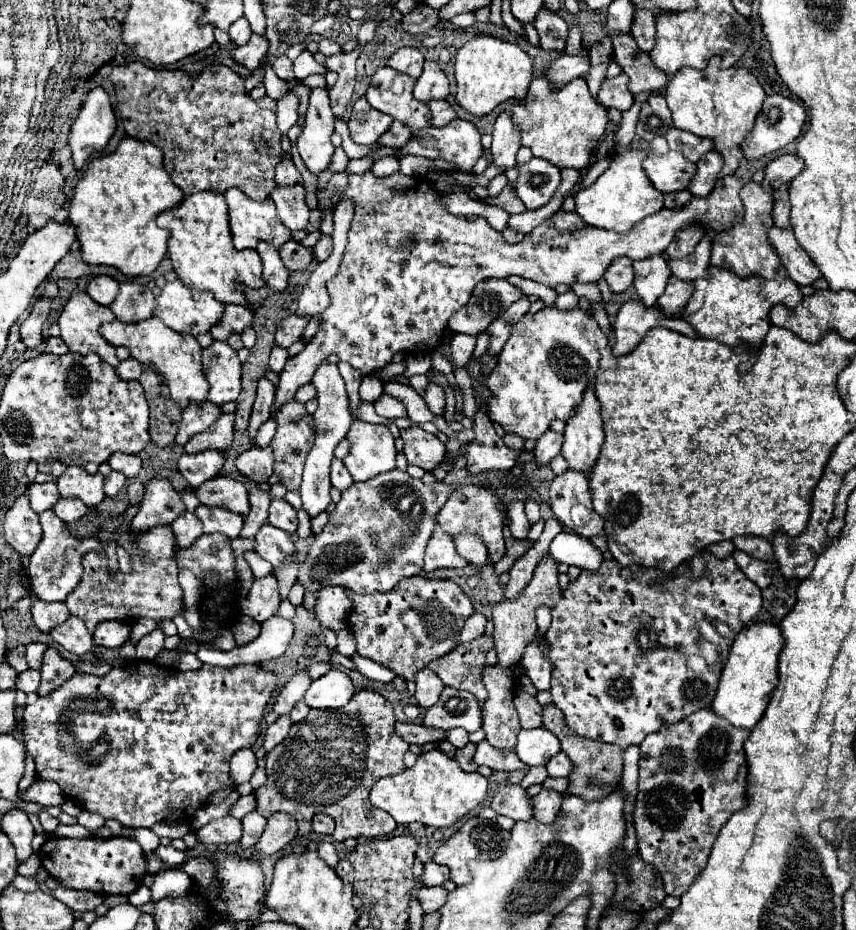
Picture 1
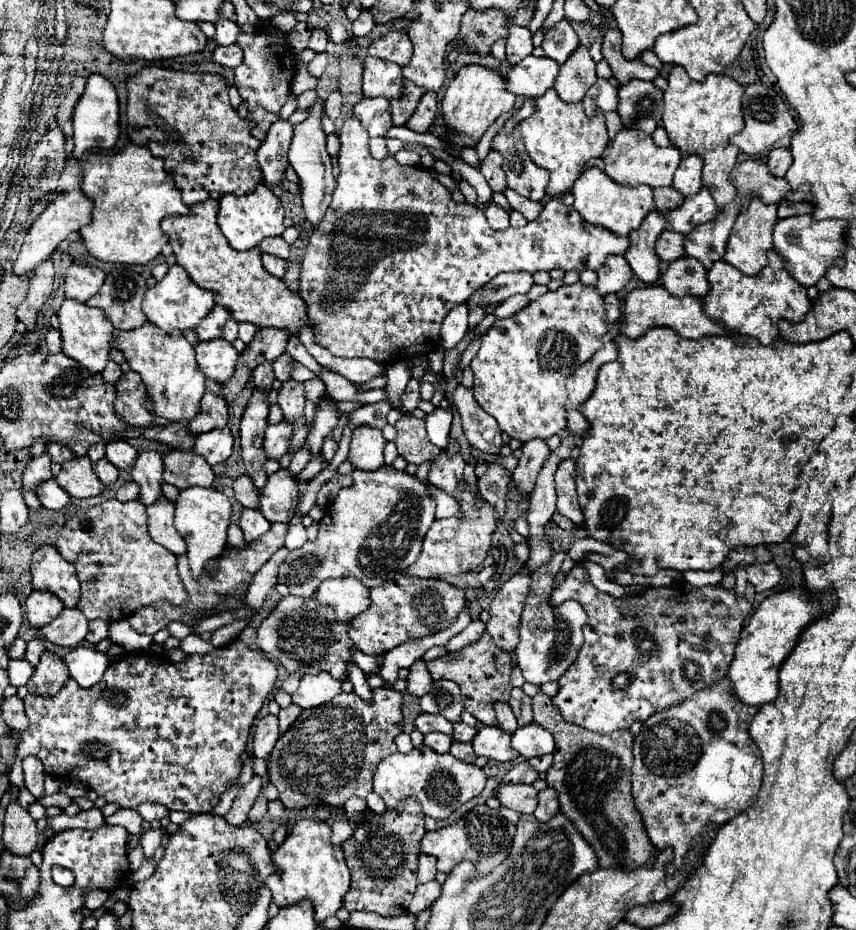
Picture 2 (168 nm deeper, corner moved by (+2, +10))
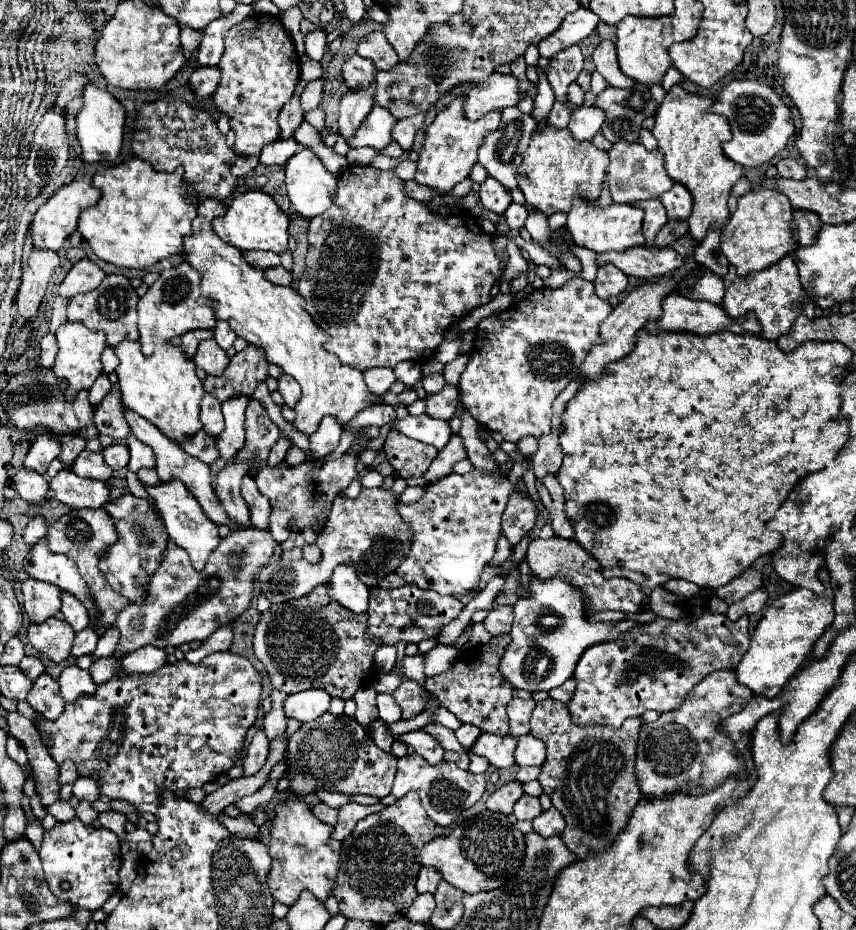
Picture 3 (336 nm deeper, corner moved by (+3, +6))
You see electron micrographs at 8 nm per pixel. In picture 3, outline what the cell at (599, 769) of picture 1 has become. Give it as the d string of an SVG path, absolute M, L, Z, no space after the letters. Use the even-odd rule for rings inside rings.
M551 698L537 702L533 710L531 734L547 746L547 760L537 780L553 800L553 806L563 814L567 826L561 838L577 858L605 850L625 828L631 808L641 800L635 774L635 748L641 724L641 718L629 718L621 728L575 724L567 706Z

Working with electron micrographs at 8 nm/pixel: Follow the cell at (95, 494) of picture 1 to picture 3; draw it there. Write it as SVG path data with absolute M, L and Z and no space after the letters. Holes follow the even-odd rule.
M61 470L49 482L53 496L69 508L101 508L109 502L109 486L99 480L85 480L71 470Z

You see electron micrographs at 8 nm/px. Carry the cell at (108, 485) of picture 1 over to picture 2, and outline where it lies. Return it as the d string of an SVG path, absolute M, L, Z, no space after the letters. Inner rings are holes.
M106 458L94 464L94 472L98 474L98 478L104 486L112 486L118 480L118 474L120 474L118 468L114 464L110 464Z

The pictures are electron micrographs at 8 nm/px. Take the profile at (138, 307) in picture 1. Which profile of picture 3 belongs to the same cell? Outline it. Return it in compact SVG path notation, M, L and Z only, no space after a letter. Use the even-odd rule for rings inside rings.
M107 276L99 288L87 294L77 294L69 300L67 306L67 322L81 322L89 330L101 330L107 336L107 346L115 348L123 340L139 340L139 330L137 330L137 300L139 296L135 294L133 286L125 276Z

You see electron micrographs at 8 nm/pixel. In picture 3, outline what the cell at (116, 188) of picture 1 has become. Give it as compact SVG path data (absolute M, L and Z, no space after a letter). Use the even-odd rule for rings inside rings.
M131 158L107 168L105 174L95 174L93 186L101 190L101 200L81 212L79 232L97 258L121 268L145 270L163 258L183 254L183 236L189 236L199 204L193 186L185 184L183 168L157 172L145 160Z

